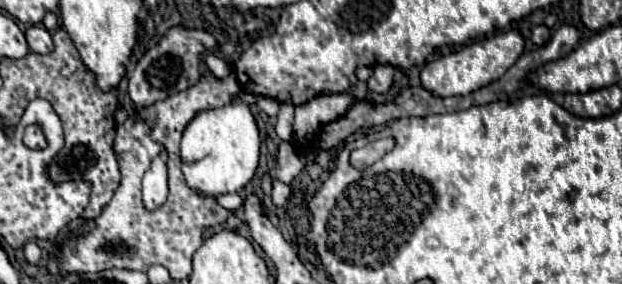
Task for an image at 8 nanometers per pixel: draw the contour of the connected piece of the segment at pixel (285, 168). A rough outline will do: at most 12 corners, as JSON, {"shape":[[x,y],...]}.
{"shape":[[281,143],[275,179],[285,185],[301,173],[303,157]]}

